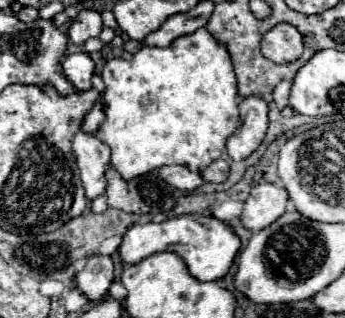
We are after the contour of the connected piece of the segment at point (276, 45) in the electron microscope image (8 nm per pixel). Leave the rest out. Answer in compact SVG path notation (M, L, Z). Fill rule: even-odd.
M289 23L276 25L262 38L262 54L276 64L288 64L298 60L303 50L302 35Z

